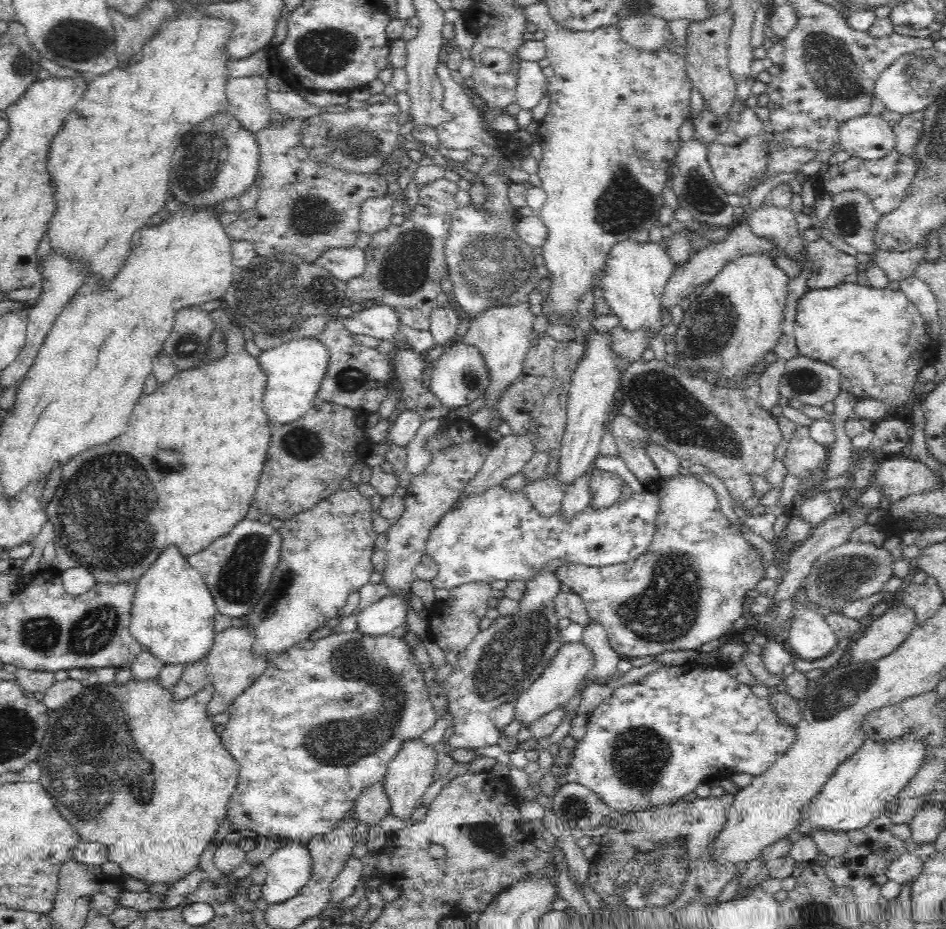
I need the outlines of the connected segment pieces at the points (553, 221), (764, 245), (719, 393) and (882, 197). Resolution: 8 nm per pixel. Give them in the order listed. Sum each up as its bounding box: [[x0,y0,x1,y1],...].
[[526,2,693,330],[660,222,777,320],[617,359,783,506],[817,151,918,215]]

